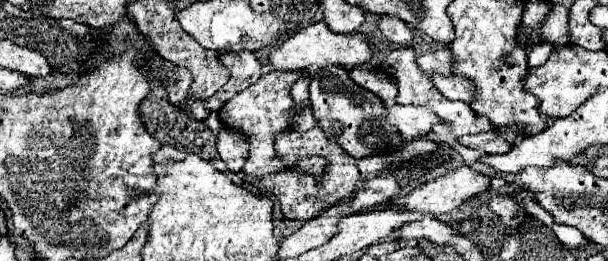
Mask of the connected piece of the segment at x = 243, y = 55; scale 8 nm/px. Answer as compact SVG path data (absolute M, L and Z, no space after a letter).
M244 50L240 54L228 52L228 54L222 54L220 60L230 70L230 79L220 89L220 92L202 102L204 108L208 108L208 110L220 110L232 96L246 90L262 74L262 64L254 56L254 52L248 52L248 50Z

